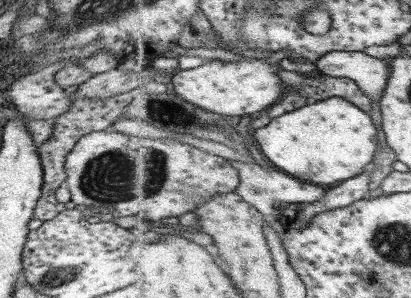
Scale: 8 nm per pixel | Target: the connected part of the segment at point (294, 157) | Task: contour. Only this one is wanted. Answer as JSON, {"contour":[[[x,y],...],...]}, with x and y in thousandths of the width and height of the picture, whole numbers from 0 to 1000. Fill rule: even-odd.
{"contour":[[[796,329],[708,372],[613,443],[630,507],[674,567],[740,611],[820,621],[888,577],[920,513],[917,423],[900,379],[839,329]]]}

